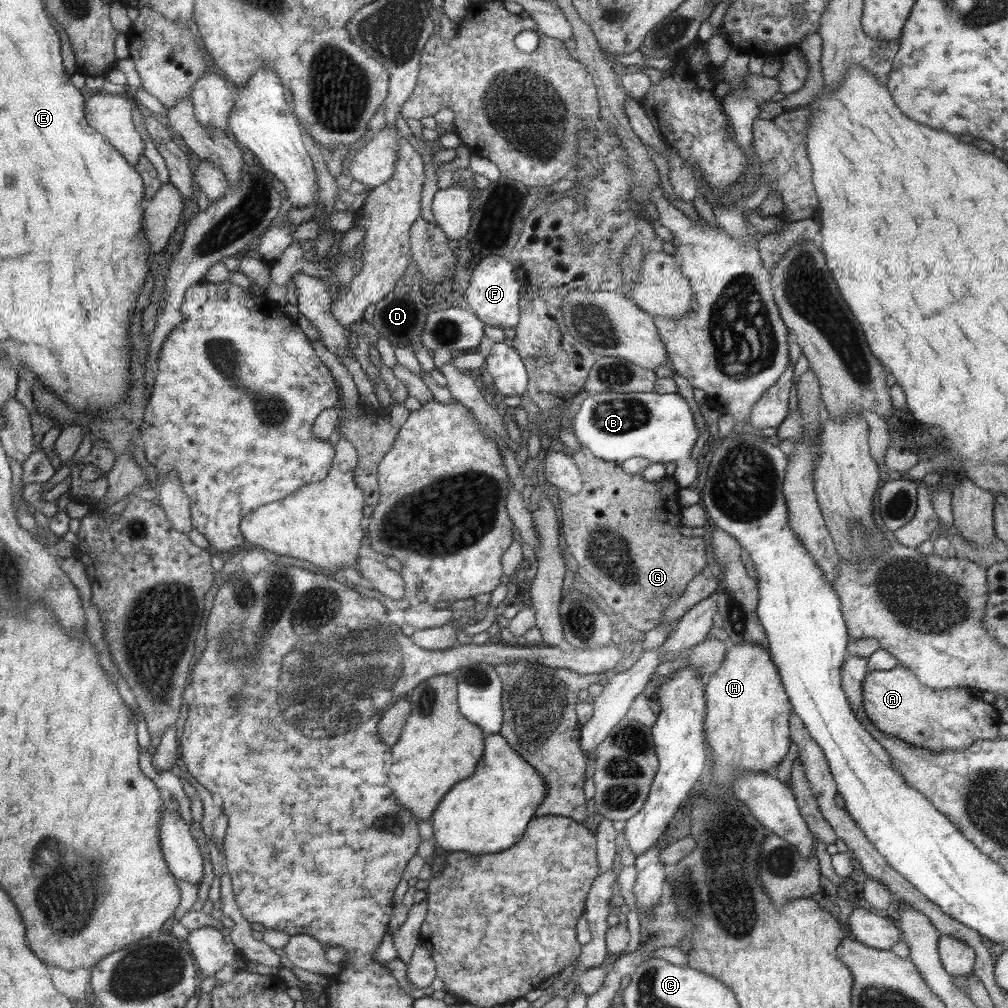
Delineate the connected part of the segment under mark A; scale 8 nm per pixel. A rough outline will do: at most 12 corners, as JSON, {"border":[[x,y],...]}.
{"border":[[905,667],[869,670],[866,716],[929,753],[995,740],[999,714]]}

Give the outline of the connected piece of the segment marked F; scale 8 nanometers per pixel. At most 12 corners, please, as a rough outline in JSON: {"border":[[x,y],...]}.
{"border":[[502,256],[477,265],[466,308],[484,326],[515,328],[521,282]]}

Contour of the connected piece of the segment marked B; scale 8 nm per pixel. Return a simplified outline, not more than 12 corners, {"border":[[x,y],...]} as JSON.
{"border":[[589,392],[570,428],[595,457],[695,480],[679,394]]}

